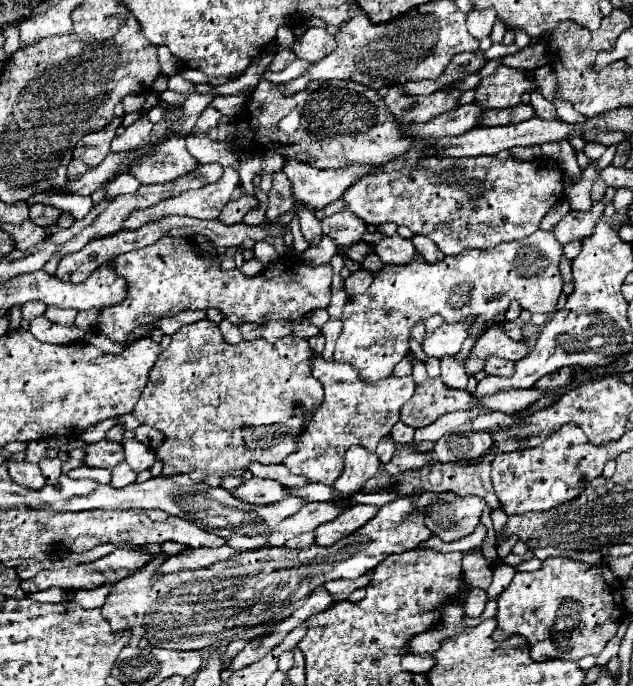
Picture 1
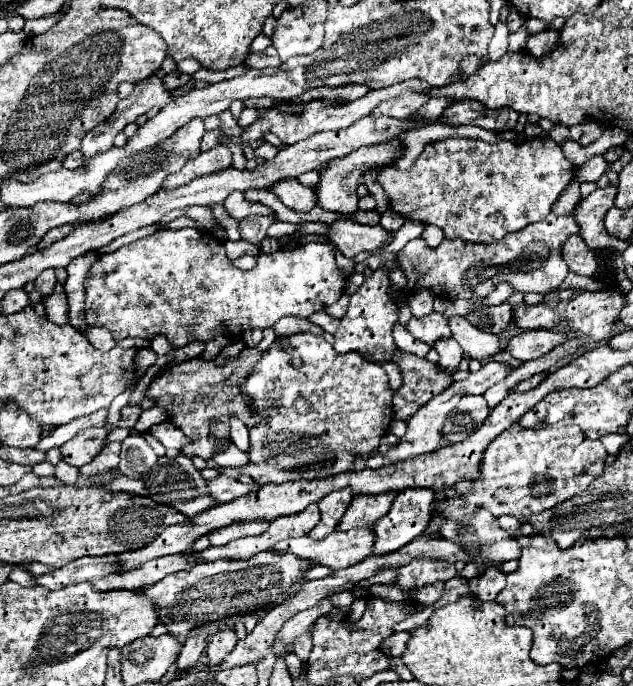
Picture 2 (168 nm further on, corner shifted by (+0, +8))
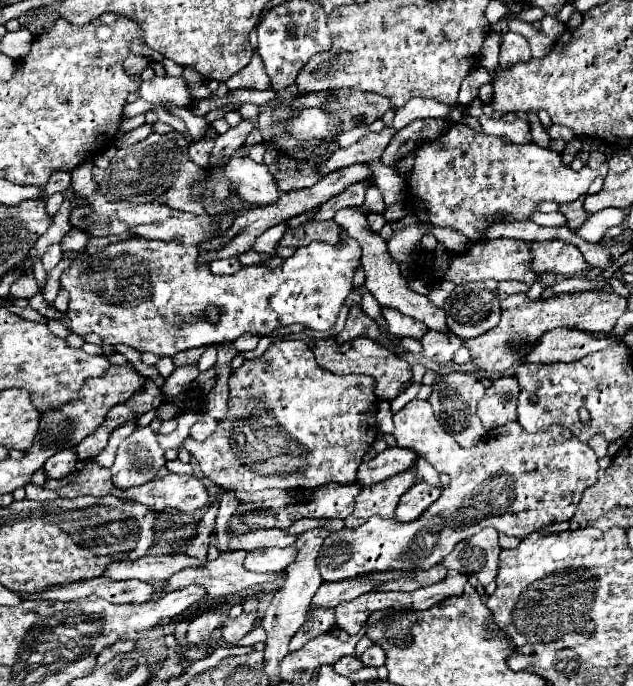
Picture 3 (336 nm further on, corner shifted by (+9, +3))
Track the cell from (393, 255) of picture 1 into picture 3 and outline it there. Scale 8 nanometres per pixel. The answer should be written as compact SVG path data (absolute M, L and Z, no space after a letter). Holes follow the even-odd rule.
M327 220L300 225L296 229L288 229L284 233L284 237L280 239L280 245L284 245L284 247L290 247L290 245L300 247L307 246L308 243L313 241L326 241L330 245L336 245L338 243L338 235L340 235L340 227L335 226L337 224L333 220ZM324 226L326 228L332 227L332 229L322 229Z

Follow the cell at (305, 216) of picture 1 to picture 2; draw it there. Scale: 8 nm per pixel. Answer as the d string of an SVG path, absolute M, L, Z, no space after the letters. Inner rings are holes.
M281 180L279 184L271 186L271 190L283 200L283 204L295 212L309 212L315 208L315 194L311 186L299 184L293 180Z

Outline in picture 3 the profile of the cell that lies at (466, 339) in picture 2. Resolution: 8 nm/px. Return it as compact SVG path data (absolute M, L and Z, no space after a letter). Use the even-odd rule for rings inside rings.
M346 207L346 209L340 209L334 217L334 221L346 231L350 233L350 237L356 237L356 241L360 243L362 247L362 267L366 271L366 283L364 287L376 297L376 301L380 305L386 305L386 307L394 307L398 309L400 313L412 317L412 319L418 319L422 323L426 323L430 329L434 331L442 331L442 333L448 333L448 327L446 327L446 315L440 307L436 307L428 297L424 295L418 295L414 293L410 287L408 287L408 281L402 277L400 273L400 267L398 263L388 255L388 249L386 249L386 241L370 231L368 227L368 221L366 221L366 215L362 215L360 211L352 209L352 207Z

